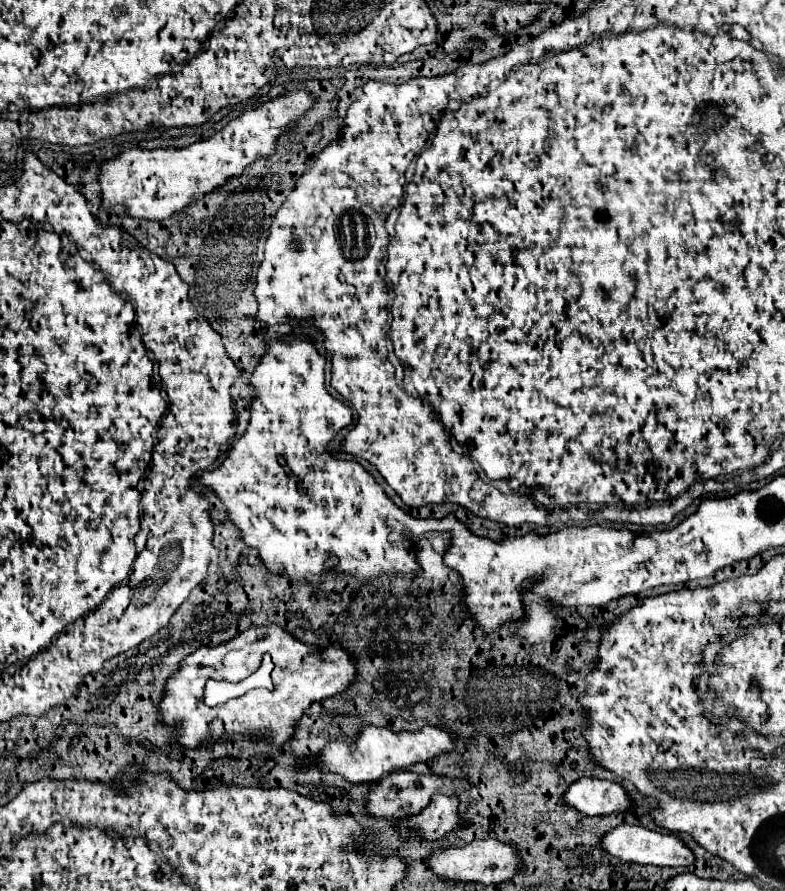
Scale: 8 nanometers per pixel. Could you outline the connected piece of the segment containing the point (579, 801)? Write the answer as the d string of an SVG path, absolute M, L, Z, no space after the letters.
M591 777L575 781L565 793L565 803L583 815L611 815L633 809L633 799L619 783Z

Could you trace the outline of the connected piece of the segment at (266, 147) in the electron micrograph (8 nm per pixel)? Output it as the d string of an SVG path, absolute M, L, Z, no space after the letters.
M305 89L293 91L295 105L285 105L283 97L267 101L253 111L247 111L227 123L211 139L191 143L183 149L125 149L117 157L101 163L99 185L103 209L125 205L125 213L137 219L163 221L185 211L197 199L221 189L231 177L239 177L245 167L251 167L257 159L269 159L279 137L291 129L311 109L311 97Z

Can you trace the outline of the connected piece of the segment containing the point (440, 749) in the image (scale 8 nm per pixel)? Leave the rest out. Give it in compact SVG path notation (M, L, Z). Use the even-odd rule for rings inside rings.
M367 725L361 729L357 741L353 743L345 743L345 741L331 741L323 753L317 759L317 765L323 765L323 771L331 771L337 773L345 779L349 779L351 783L371 783L381 779L387 771L397 769L397 767L409 767L415 763L423 763L429 761L433 757L437 757L439 753L451 753L455 751L455 739L451 737L451 733L447 733L447 729L439 729L439 727L431 727L425 725L419 731L399 731L393 733L387 727L375 727L375 725Z

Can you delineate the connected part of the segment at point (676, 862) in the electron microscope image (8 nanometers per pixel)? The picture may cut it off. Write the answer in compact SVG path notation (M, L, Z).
M619 825L611 833L607 833L601 841L601 847L609 851L611 855L619 857L621 861L633 861L633 863L651 863L657 867L689 867L695 861L693 851L673 833L659 833L641 825Z

